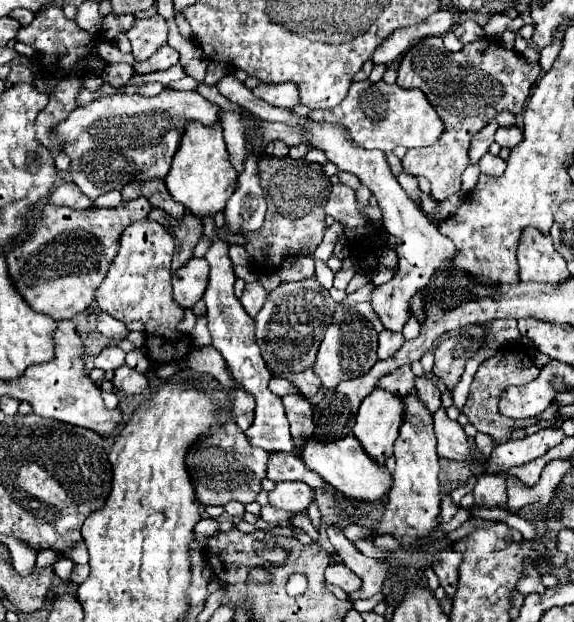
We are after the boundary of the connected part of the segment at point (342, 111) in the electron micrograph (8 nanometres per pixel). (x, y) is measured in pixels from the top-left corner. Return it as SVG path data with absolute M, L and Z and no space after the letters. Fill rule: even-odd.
M363 80L351 84L347 96L339 106L331 110L313 110L309 118L315 122L341 124L351 132L351 138L357 146L365 150L377 148L385 154L393 152L397 146L433 146L443 132L441 118L421 90L403 90L397 84L387 84L383 80Z

